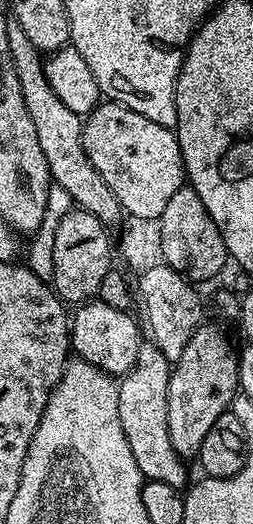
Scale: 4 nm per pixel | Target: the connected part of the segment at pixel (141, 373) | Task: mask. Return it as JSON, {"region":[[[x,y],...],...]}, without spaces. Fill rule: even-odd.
{"region":[[[144,342],[139,346],[137,362],[119,380],[119,397],[117,398],[117,414],[121,414],[121,430],[129,438],[129,450],[133,450],[133,459],[147,480],[169,482],[169,486],[180,490],[186,489],[187,464],[184,457],[179,456],[169,440],[169,398],[167,387],[171,377],[172,361],[161,354],[155,344]]]}

